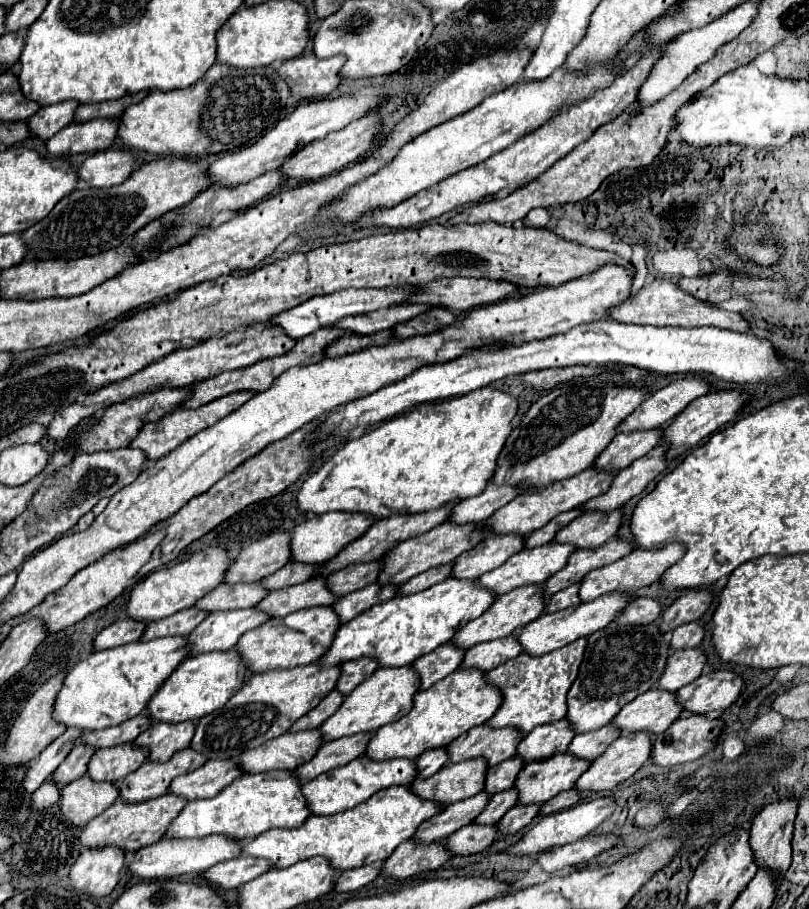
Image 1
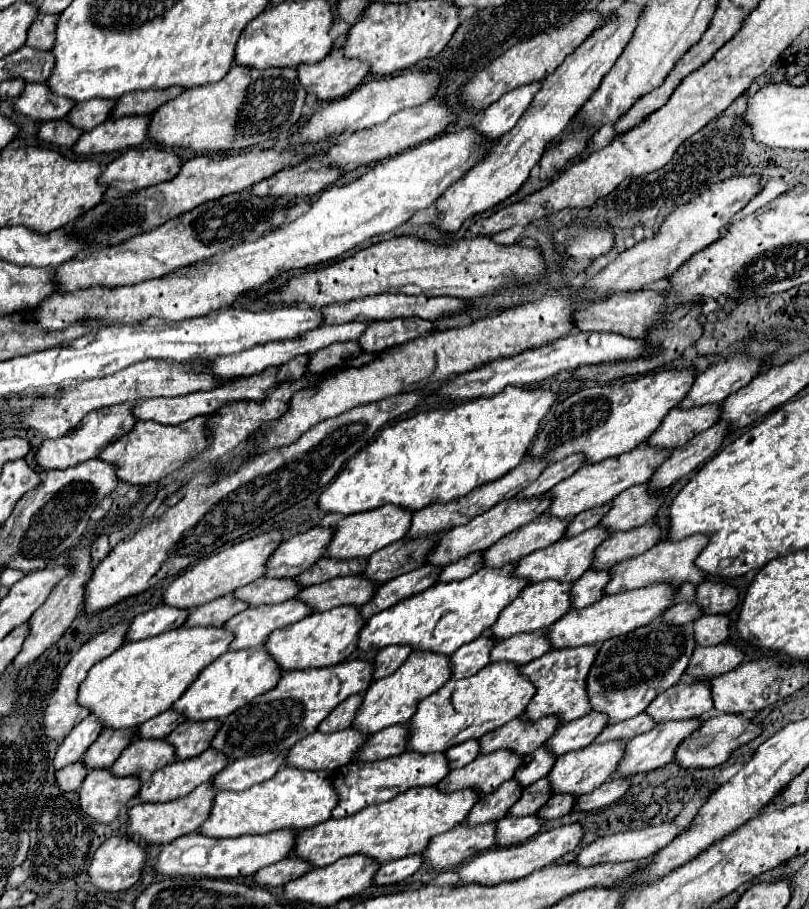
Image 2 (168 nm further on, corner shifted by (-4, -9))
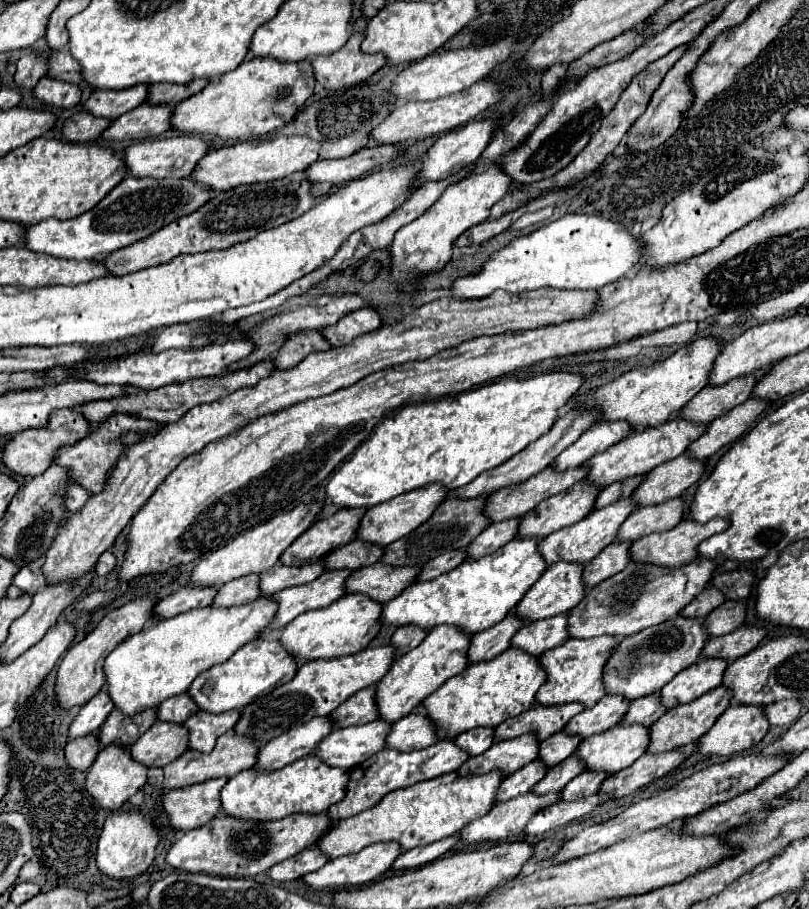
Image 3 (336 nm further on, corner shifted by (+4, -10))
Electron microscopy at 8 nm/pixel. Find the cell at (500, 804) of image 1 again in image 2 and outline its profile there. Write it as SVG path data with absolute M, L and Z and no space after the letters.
M541 778L523 790L523 796L517 800L517 804L513 804L513 808L509 810L509 816L535 814L541 806L547 804L547 800L551 796L553 796L553 792L549 792L549 778Z

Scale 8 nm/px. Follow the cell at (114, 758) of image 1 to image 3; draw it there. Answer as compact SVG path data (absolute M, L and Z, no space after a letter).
M155 721L135 745L129 747L131 759L145 767L165 767L187 751L187 733L183 725Z

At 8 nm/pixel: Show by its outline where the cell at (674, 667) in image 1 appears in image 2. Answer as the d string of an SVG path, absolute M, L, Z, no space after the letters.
M717 644L717 646L697 646L687 674L695 680L715 678L743 662L743 650L737 644Z

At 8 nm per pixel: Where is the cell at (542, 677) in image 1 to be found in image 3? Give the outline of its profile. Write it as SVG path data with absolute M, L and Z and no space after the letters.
M591 637L591 639L569 639L539 657L539 665L545 669L547 679L537 691L537 703L551 707L561 703L577 701L585 709L597 703L597 699L605 697L601 683L601 669L609 657L609 651L617 645L617 637Z

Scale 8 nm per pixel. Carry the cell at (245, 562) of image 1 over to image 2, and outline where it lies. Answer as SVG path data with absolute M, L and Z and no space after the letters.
M315 526L305 534L295 534L293 538L285 540L267 562L265 576L299 576L301 572L309 570L317 560L321 560L327 552L331 542L333 528Z

